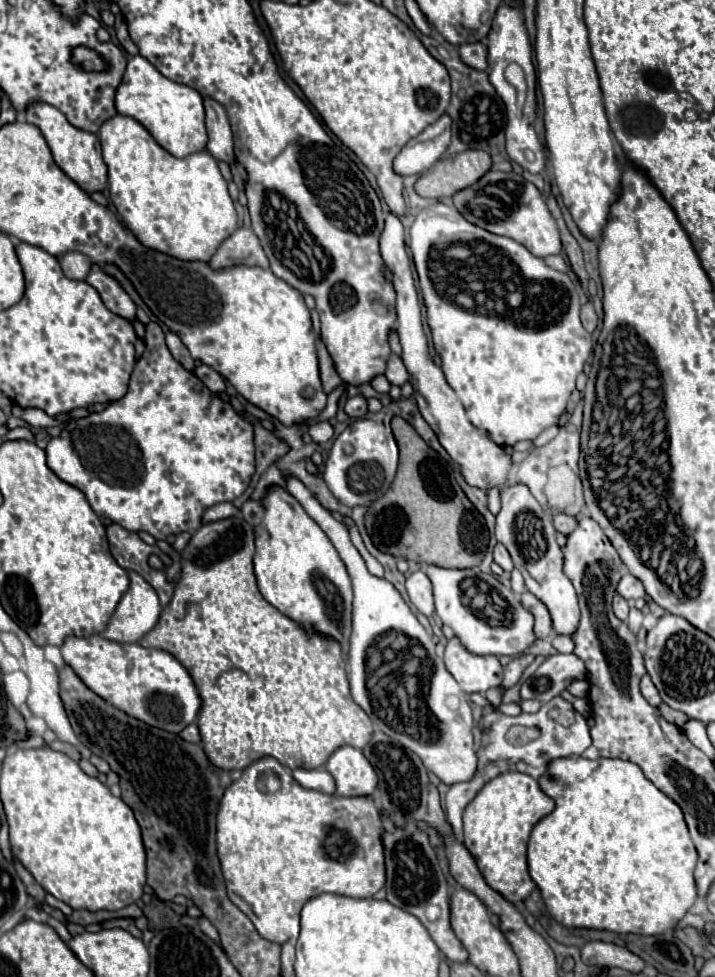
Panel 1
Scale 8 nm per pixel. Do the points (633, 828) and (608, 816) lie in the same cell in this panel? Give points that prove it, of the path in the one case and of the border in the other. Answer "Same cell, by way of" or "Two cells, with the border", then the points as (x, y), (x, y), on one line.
Same cell, by way of (621, 818)

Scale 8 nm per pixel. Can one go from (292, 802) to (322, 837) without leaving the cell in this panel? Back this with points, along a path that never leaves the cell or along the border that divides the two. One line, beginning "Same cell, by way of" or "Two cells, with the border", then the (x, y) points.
Same cell, by way of (304, 821)

